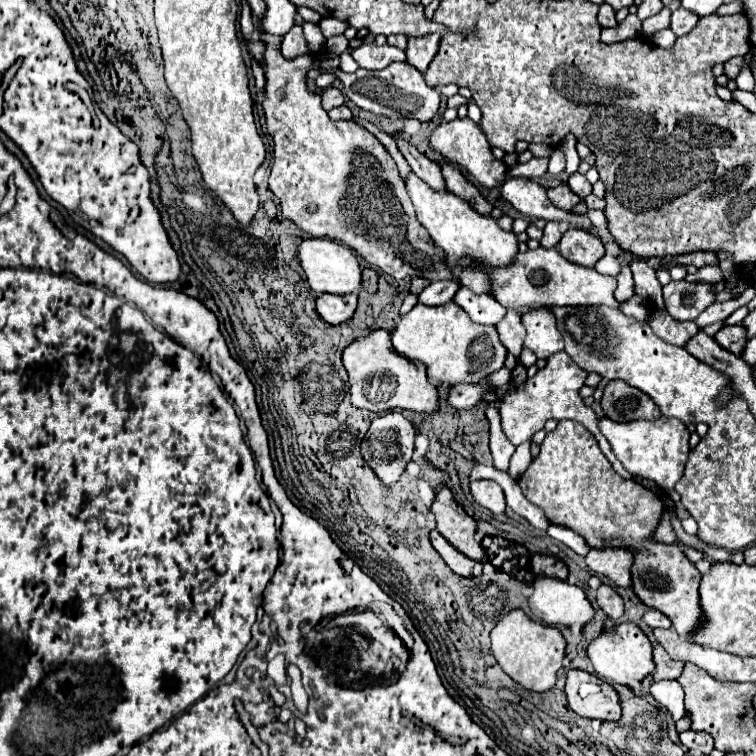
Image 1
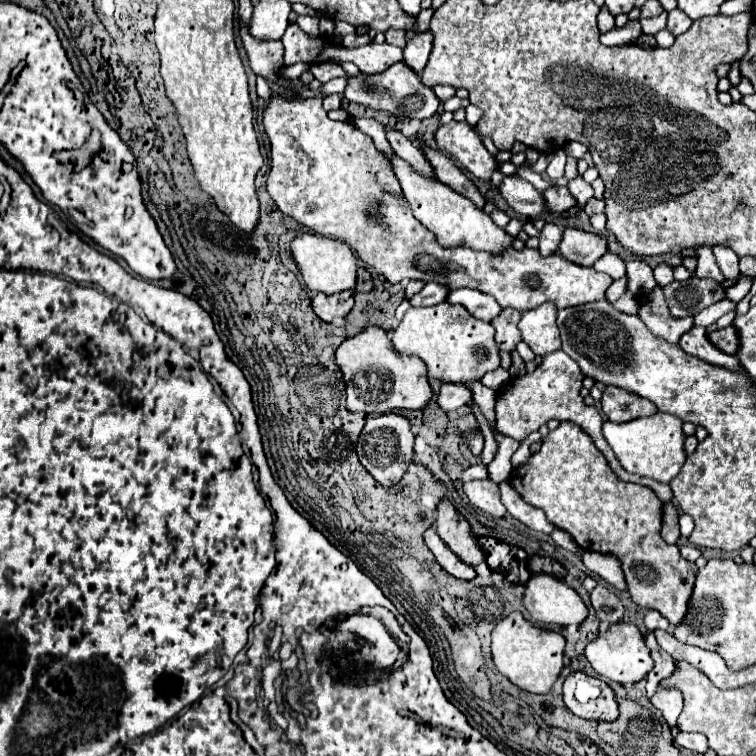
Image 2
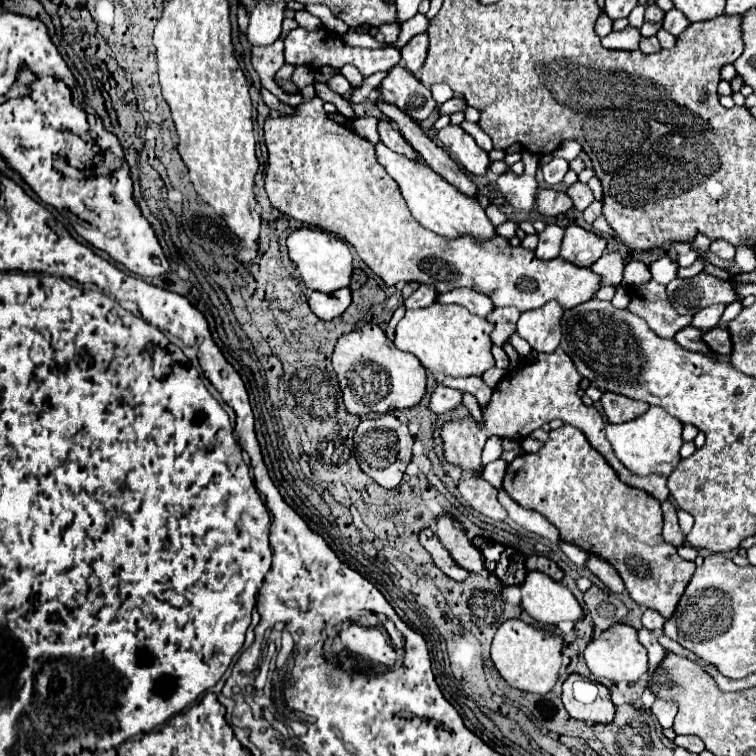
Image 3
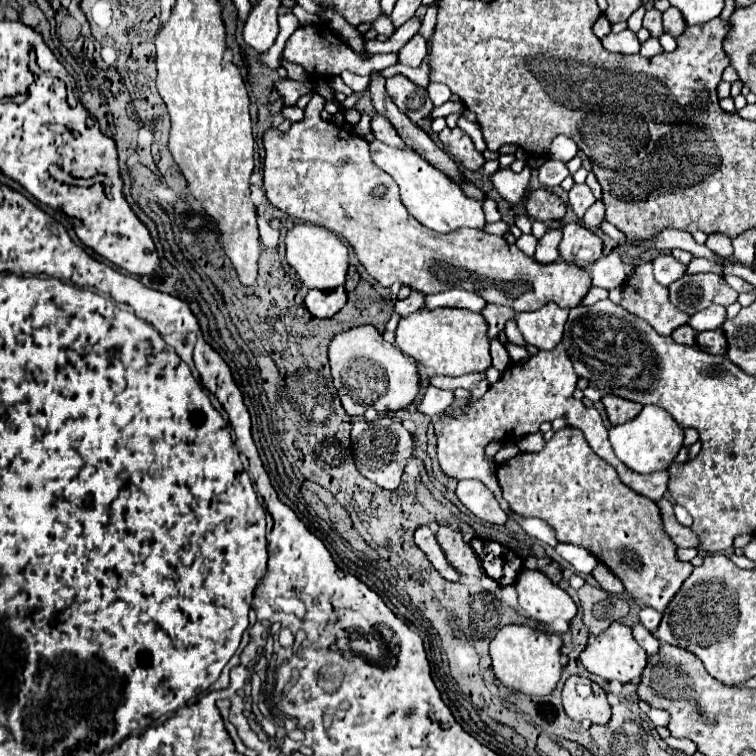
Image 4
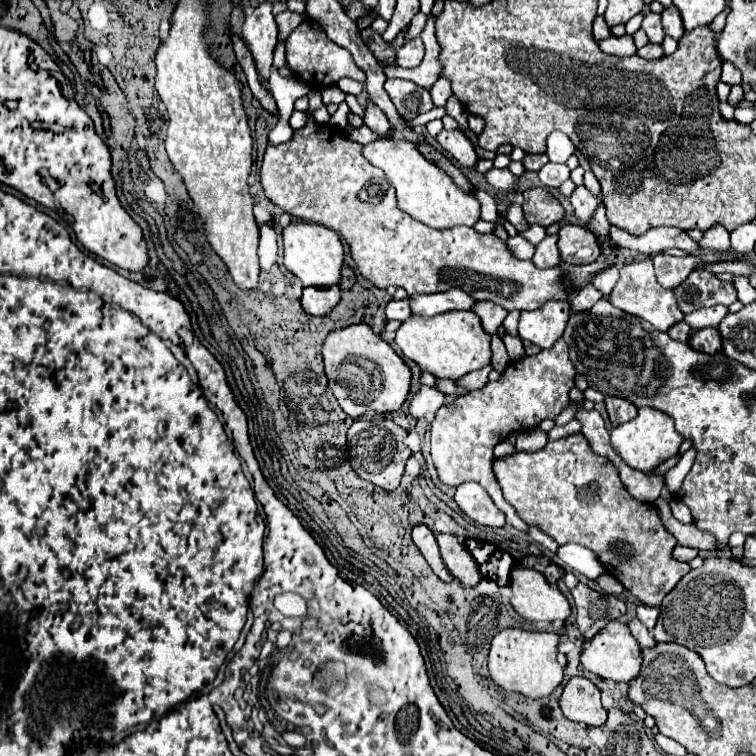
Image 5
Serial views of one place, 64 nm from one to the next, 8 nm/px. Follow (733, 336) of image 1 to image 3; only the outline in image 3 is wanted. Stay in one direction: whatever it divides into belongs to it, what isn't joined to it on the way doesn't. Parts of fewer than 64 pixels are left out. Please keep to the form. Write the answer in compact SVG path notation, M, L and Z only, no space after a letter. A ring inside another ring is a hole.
M712 328L708 332L702 334L702 340L706 342L706 346L720 356L728 356L732 352L732 342L730 342L730 334L726 332L726 328Z

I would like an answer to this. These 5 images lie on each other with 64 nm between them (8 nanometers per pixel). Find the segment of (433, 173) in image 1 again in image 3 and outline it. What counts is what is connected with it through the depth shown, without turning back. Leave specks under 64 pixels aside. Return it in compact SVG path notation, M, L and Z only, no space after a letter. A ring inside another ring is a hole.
M380 120L378 122L378 136L380 136L380 142L386 144L390 150L394 150L398 154L404 154L408 158L418 158L416 152L414 152L414 148L408 146L408 142L404 140L404 136L400 136L398 128L392 122Z

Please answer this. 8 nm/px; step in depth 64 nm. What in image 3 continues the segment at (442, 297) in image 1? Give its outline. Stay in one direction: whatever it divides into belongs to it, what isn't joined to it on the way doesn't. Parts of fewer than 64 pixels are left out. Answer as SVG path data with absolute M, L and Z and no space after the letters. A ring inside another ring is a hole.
M420 286L410 298L404 300L404 308L410 310L410 308L426 308L430 306L432 302L436 300L436 290L430 286Z

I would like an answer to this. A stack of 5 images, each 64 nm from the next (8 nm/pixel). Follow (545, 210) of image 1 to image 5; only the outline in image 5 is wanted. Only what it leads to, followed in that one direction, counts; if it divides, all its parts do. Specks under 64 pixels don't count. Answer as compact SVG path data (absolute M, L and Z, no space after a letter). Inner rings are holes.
M490 168L486 174L484 174L486 182L492 184L494 188L502 190L502 192L514 192L516 190L516 182L518 178L510 172L510 170L498 170L498 168Z

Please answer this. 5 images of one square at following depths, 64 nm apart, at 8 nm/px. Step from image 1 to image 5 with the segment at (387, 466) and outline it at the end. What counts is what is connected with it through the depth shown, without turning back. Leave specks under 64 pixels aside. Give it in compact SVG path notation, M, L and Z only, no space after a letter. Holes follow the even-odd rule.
M374 416L372 420L356 420L346 434L348 440L348 454L350 454L350 464L354 468L354 472L380 486L382 490L396 490L404 472L404 464L410 458L410 448L404 444L404 438L408 436L408 432L404 428L400 428L398 424L392 422L392 418L386 416Z

